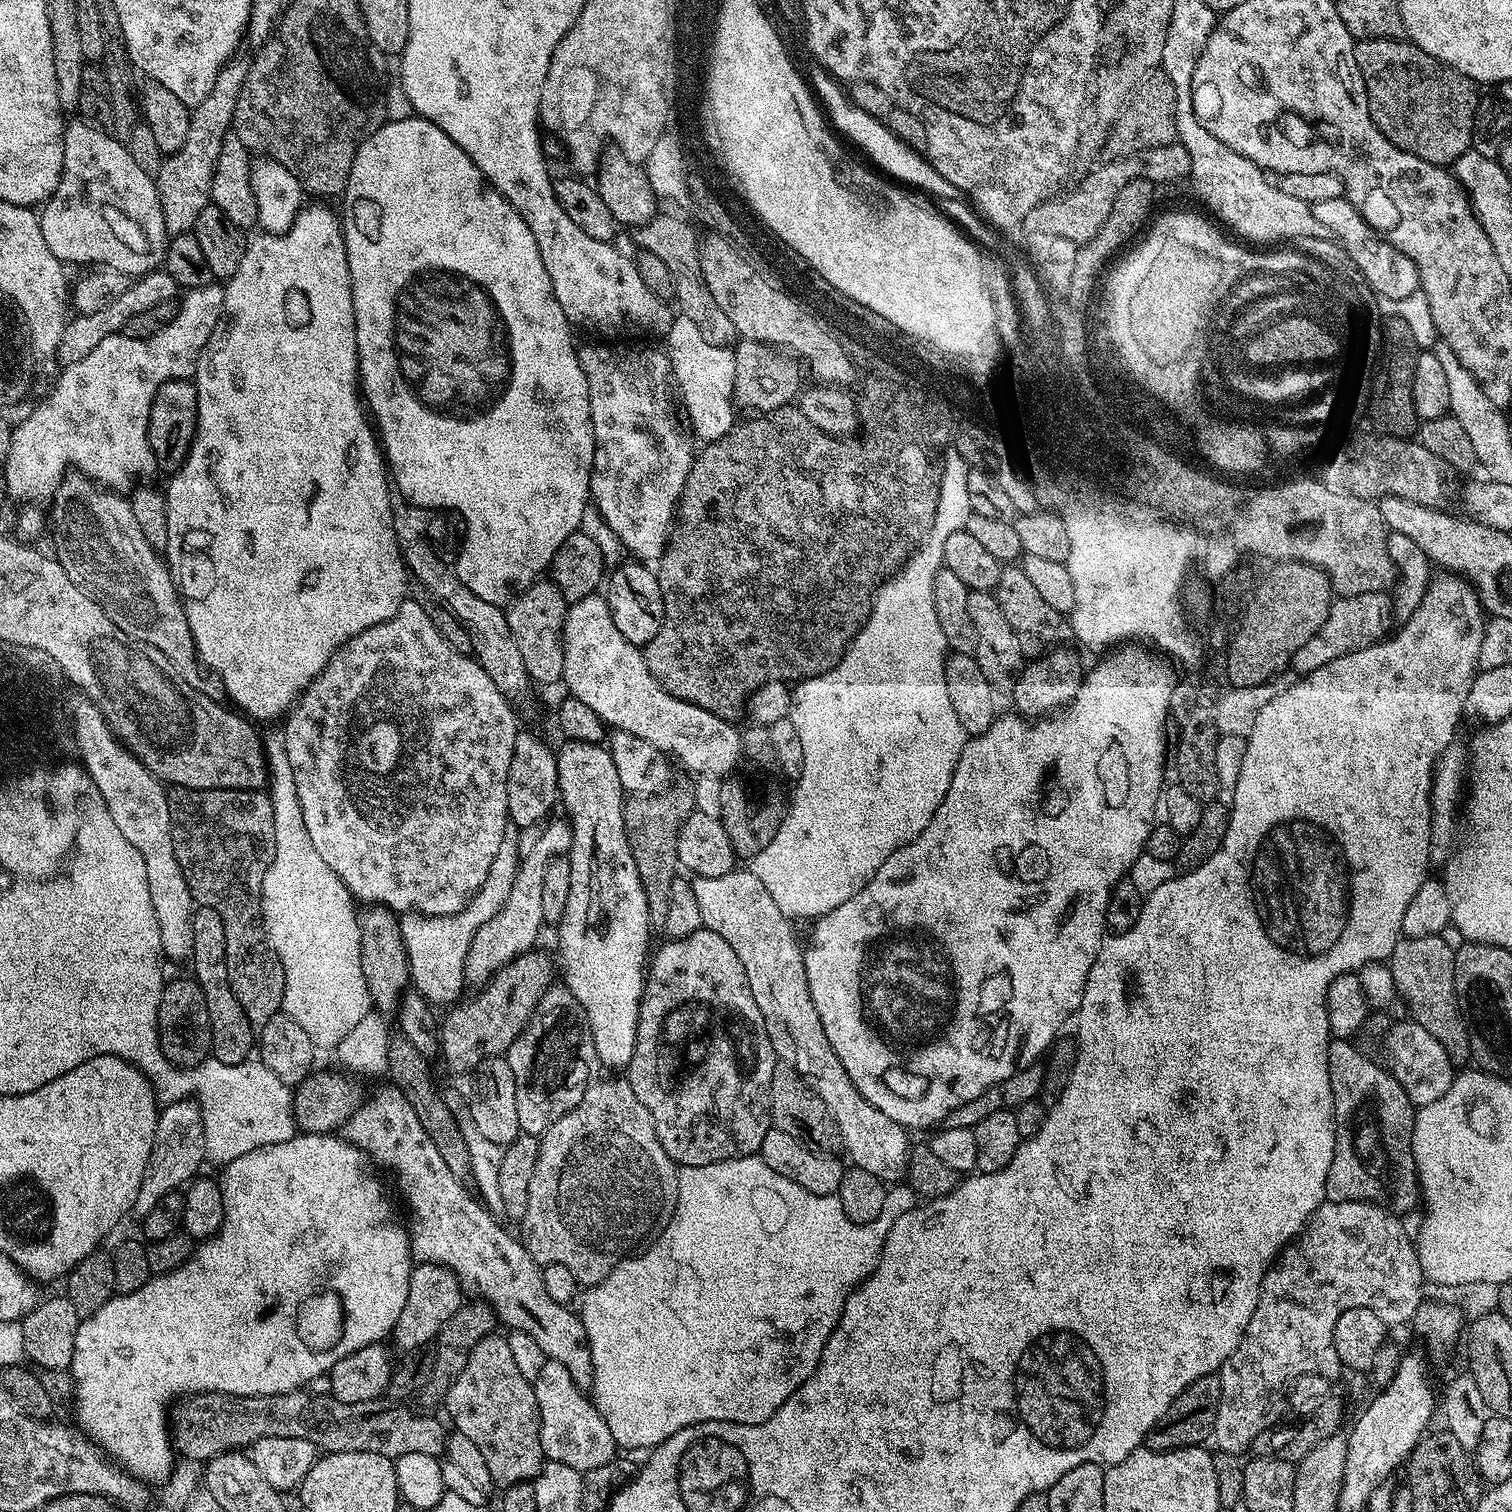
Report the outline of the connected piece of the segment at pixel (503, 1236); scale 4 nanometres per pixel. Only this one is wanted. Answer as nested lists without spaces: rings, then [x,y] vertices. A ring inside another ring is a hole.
[[[395,1086],[382,1089],[373,1100],[372,1097],[367,1099],[348,1119],[342,1132],[351,1144],[357,1144],[363,1150],[364,1155],[372,1157],[381,1169],[392,1168],[393,1174],[400,1179],[408,1195],[408,1204],[412,1207],[410,1239],[413,1257],[421,1264],[446,1266],[460,1280],[461,1288],[469,1293],[476,1292],[472,1294],[479,1294],[484,1303],[496,1311],[496,1319],[501,1325],[509,1324],[509,1329],[530,1333],[534,1342],[542,1346],[547,1359],[562,1362],[566,1370],[570,1370],[572,1381],[579,1388],[587,1389],[592,1382],[592,1359],[586,1330],[579,1315],[569,1305],[554,1302],[554,1298],[546,1294],[546,1286],[542,1283],[542,1265],[529,1254],[517,1237],[515,1240],[499,1224],[500,1220],[472,1192],[473,1197],[464,1189],[463,1182],[452,1173],[447,1158],[440,1153],[439,1146],[434,1142],[436,1140],[432,1132],[420,1121],[406,1094]]]

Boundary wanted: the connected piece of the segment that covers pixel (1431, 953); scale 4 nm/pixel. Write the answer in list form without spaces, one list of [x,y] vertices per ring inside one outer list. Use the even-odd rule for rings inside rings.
[[[1443,935],[1413,936],[1402,938],[1394,946],[1390,957],[1392,977],[1396,983],[1396,991],[1408,1003],[1407,1015],[1415,1024],[1422,1026],[1447,1050],[1453,1058],[1467,1057],[1468,1027],[1460,1017],[1460,1006],[1456,1002],[1456,987],[1454,986],[1454,958],[1456,953],[1453,945],[1444,941]]]

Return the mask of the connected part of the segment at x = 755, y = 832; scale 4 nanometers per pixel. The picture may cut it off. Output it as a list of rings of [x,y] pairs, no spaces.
[[[752,770],[756,772],[733,771],[723,777],[721,782],[722,810],[719,821],[726,830],[730,838],[730,846],[736,851],[737,857],[741,861],[751,861],[752,857],[762,854],[762,849],[774,839],[774,834],[778,834],[778,826],[784,820],[786,811],[786,796],[780,793],[780,788],[768,777],[769,773],[764,770]]]

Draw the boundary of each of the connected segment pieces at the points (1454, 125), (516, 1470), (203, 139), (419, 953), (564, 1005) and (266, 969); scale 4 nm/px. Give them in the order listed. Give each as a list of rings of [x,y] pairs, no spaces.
[[[1407,39],[1358,40],[1354,58],[1358,62],[1358,70],[1364,79],[1372,120],[1391,144],[1398,146],[1403,152],[1414,154],[1437,166],[1455,165],[1457,158],[1471,149],[1478,103],[1476,81],[1458,70],[1449,68],[1447,64],[1438,62],[1433,56],[1426,54],[1426,50],[1422,50],[1417,44]]]
[[[493,1334],[482,1338],[482,1342],[470,1350],[466,1366],[462,1366],[448,1391],[447,1408],[450,1424],[452,1419],[451,1427],[466,1434],[466,1438],[470,1438],[470,1442],[482,1450],[482,1458],[486,1458],[486,1466],[490,1466],[493,1485],[535,1481],[546,1459],[540,1441],[536,1389],[533,1381],[522,1378],[503,1335]]]
[[[233,58],[214,78],[214,86],[202,102],[190,112],[190,130],[186,130],[186,142],[177,152],[165,155],[164,163],[154,179],[160,191],[160,205],[169,233],[191,232],[198,222],[198,214],[212,199],[212,179],[216,173],[218,154],[222,154],[222,142],[230,135],[232,115],[246,82],[249,61]]]
[[[509,830],[502,838],[502,847],[490,865],[486,880],[472,896],[472,901],[462,910],[449,916],[422,916],[418,912],[405,912],[399,917],[400,933],[404,949],[408,955],[408,974],[410,984],[419,992],[429,1005],[451,1005],[461,999],[466,977],[466,954],[470,950],[470,942],[478,930],[494,918],[494,914],[504,912],[506,898],[510,898],[510,890],[514,886],[516,871],[521,863],[522,848],[516,845],[515,831]]]
[[[563,986],[545,990],[528,1027],[509,1046],[506,1055],[510,1070],[514,1070],[518,1126],[521,1133],[530,1136],[543,1136],[558,1118],[574,1110],[582,1102],[588,1085],[593,1083],[592,1071],[598,1068],[586,1014],[578,998]]]
[[[251,788],[167,789],[174,858],[182,866],[186,886],[201,908],[218,910],[226,930],[224,961],[230,990],[246,1010],[250,1026],[262,1029],[270,1018],[281,1015],[286,978],[267,931],[260,932],[260,908],[256,908],[256,888],[264,876],[264,864],[272,856],[274,806],[264,790]]]

